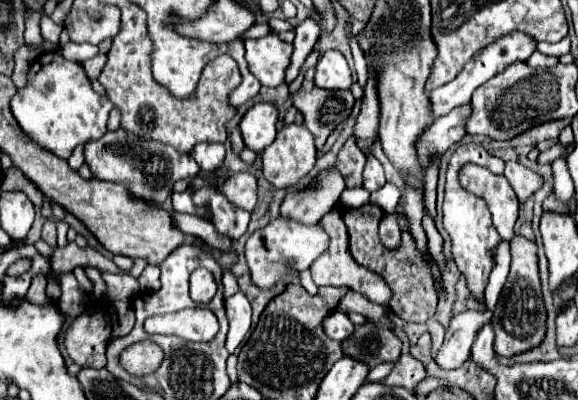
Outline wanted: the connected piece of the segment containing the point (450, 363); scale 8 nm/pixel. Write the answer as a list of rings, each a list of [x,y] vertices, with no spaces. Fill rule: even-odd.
[[[465,311],[453,317],[443,347],[435,355],[435,363],[449,371],[461,367],[471,353],[471,345],[475,341],[475,335],[481,325],[485,325],[491,319],[491,311]]]

